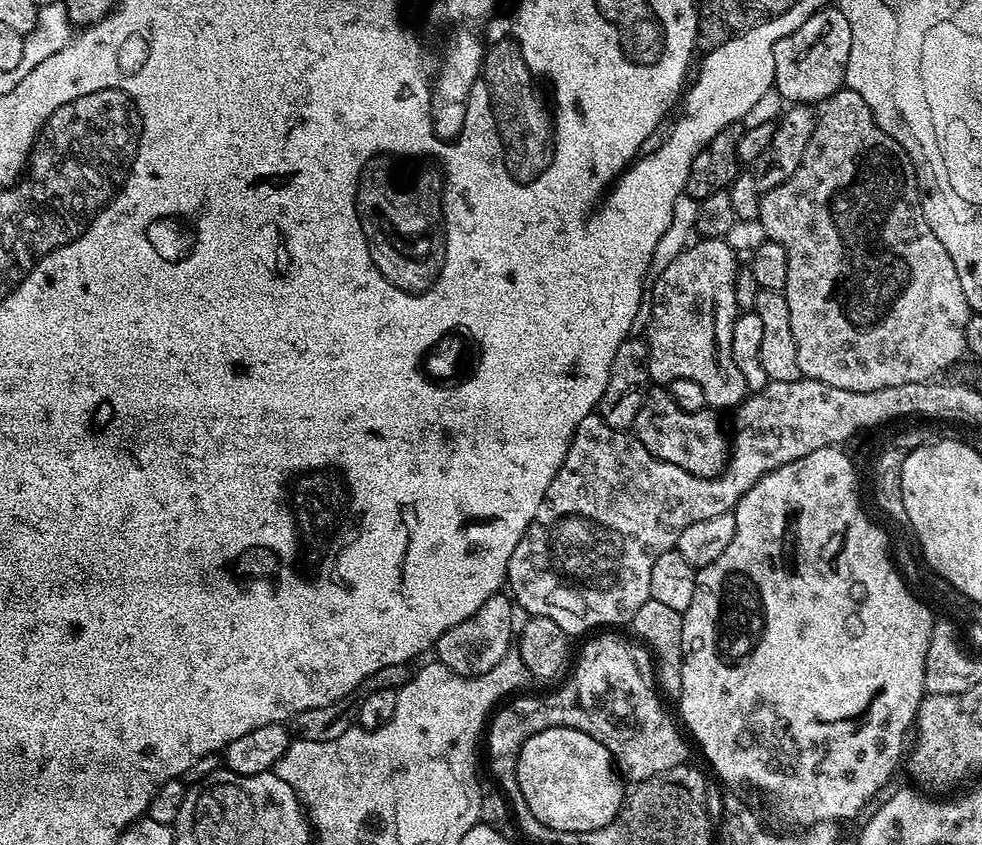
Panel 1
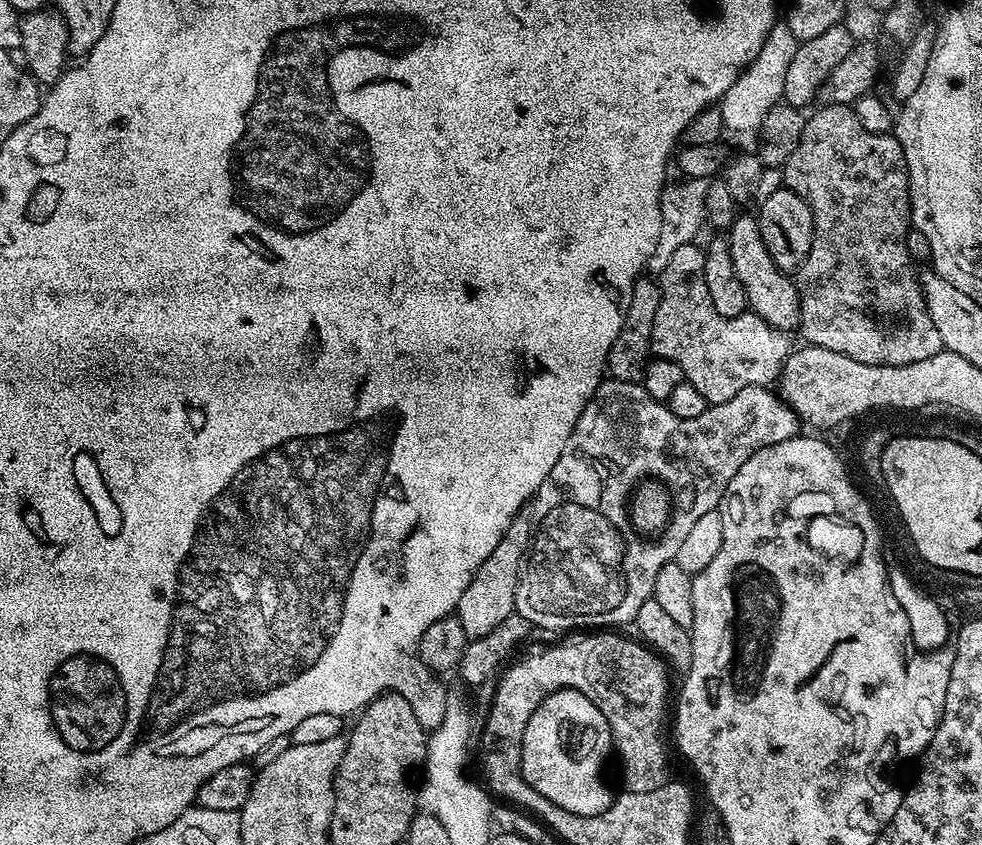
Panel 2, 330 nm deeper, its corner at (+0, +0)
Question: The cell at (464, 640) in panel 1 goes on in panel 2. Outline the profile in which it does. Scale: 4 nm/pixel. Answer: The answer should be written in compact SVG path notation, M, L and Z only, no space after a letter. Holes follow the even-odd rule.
M527 515L515 516L510 526L502 534L502 542L494 546L490 558L478 566L470 586L466 586L466 594L458 602L455 615L462 622L462 630L470 638L485 636L502 622L502 618L513 615L516 611L516 587L520 570L524 567L524 557L528 545L532 542L532 521Z

